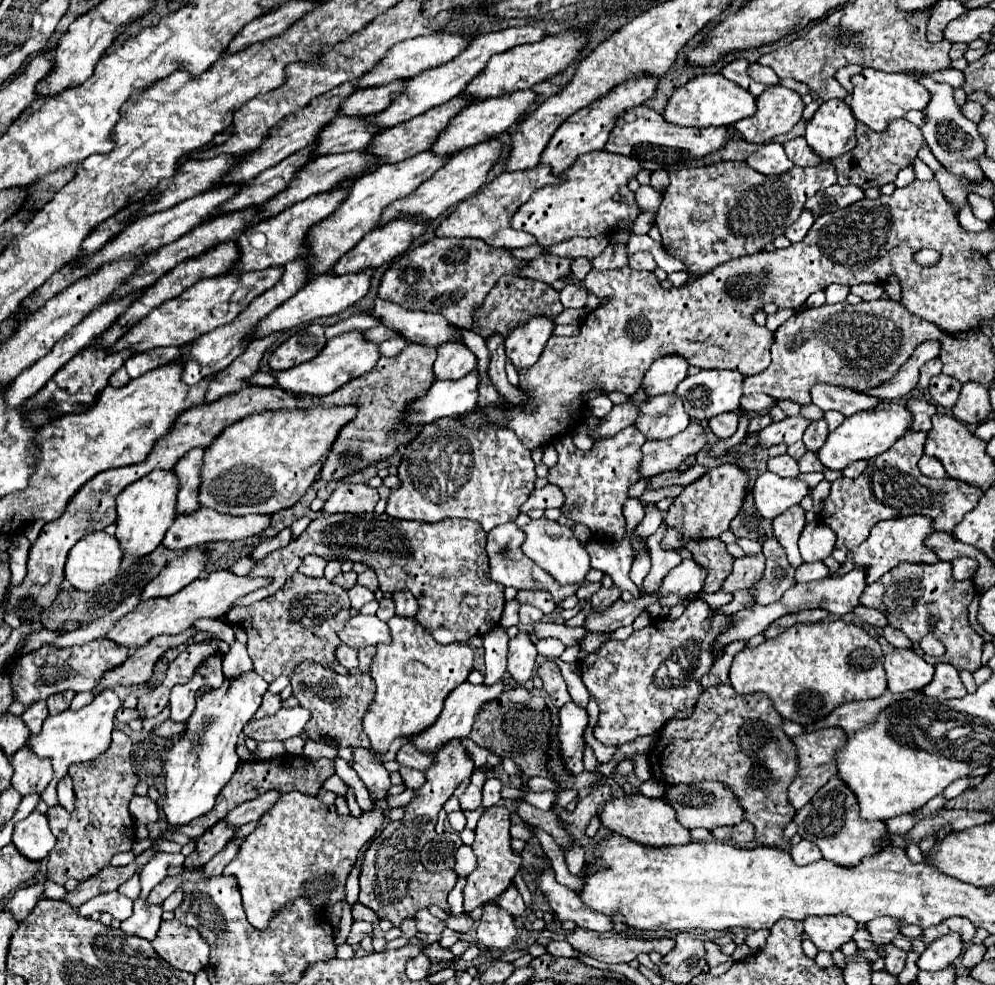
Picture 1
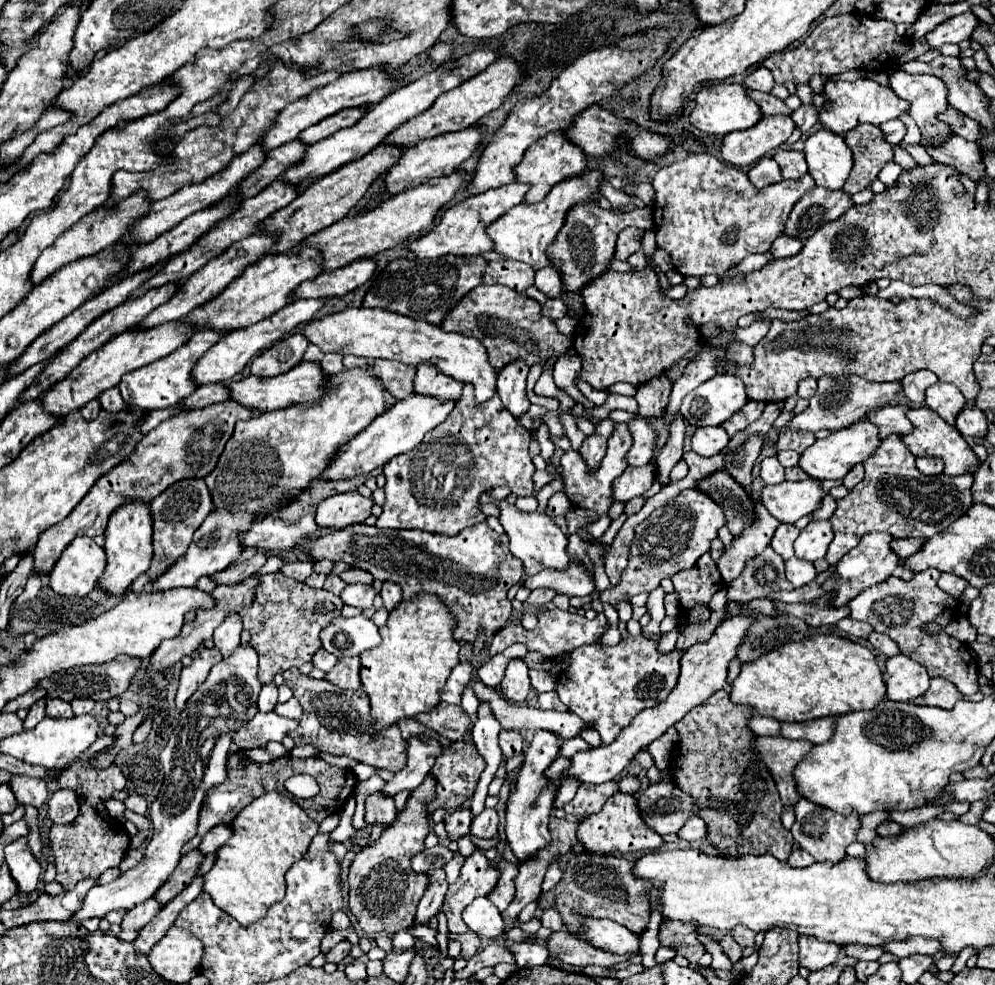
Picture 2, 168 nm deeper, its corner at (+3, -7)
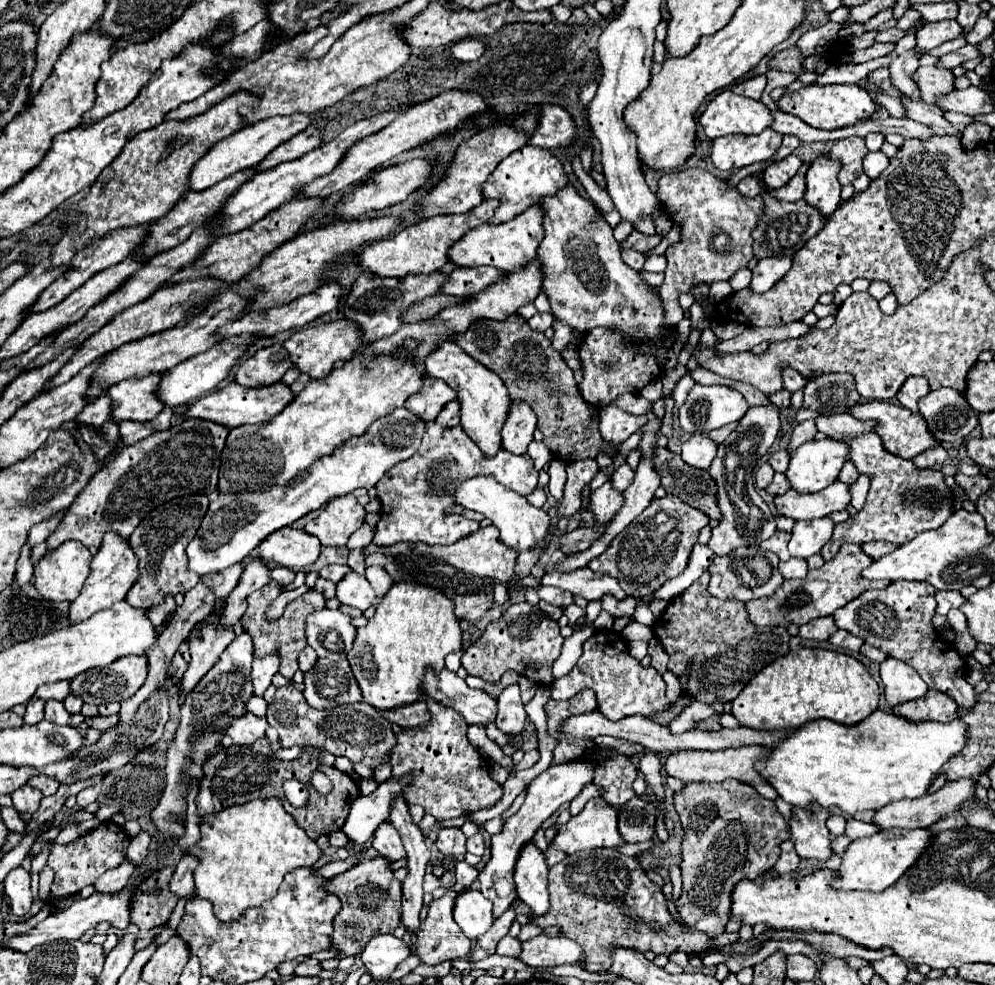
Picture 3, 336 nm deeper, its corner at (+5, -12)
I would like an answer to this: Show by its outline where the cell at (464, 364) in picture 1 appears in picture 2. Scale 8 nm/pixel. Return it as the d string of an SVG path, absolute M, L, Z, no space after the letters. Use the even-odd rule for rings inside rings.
M419 364L417 376L415 376L415 392L417 394L429 394L443 400L457 400L463 390L463 382L455 382L453 378L447 378L447 374L439 374L433 366Z

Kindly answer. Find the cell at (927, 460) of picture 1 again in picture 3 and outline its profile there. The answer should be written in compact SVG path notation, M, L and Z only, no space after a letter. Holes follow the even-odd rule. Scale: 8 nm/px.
M939 445L939 447L933 447L921 455L915 455L911 459L919 469L931 469L931 467L939 467L947 461L947 451Z

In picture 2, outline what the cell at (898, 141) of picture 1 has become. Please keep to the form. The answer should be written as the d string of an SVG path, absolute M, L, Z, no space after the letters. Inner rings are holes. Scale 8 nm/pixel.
M867 124L849 130L845 134L845 142L853 150L855 164L841 190L853 196L869 188L871 182L877 180L883 166L893 160L893 144L885 140L885 134L879 126Z

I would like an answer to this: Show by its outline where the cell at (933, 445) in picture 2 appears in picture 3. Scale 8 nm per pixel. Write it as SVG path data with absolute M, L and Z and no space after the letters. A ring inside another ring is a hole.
M869 401L869 403L859 403L857 407L853 407L853 411L849 411L849 415L853 415L855 419L861 419L861 421L875 421L877 423L875 433L883 439L883 447L901 459L913 459L915 455L923 453L925 449L939 445L935 441L935 437L927 431L925 419L919 413L913 413L901 405L895 405L889 401Z

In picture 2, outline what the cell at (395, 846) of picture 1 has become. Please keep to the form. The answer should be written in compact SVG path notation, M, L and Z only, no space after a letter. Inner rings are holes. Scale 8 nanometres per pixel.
M427 776L421 786L411 792L405 810L399 812L395 822L383 830L381 838L355 854L347 876L349 906L363 928L363 934L369 938L375 938L381 930L393 934L413 926L417 904L431 884L427 874L417 874L411 870L411 858L419 854L431 830L427 812L427 802L431 802L431 798L435 798L435 778Z

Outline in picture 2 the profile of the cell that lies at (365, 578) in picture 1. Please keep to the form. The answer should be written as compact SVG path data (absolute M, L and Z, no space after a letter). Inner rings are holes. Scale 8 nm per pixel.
M353 568L349 572L343 572L341 578L347 582L347 584L367 584L367 586L373 586L373 576L367 574L365 570L359 570L359 568Z

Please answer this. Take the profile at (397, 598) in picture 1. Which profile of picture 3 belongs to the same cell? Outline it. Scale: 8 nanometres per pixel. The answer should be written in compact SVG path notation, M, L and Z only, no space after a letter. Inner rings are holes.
M367 567L367 569L365 569L365 577L367 577L367 581L371 583L371 587L375 589L375 593L377 593L379 599L381 599L381 597L389 591L389 587L393 585L393 579L389 579L389 573L387 573L387 571L381 571L381 567Z

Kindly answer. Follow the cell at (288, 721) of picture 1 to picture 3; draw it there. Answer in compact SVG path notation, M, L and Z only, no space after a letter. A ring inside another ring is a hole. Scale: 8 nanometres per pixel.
M245 713L241 717L237 717L237 721L231 723L229 729L225 729L221 745L229 747L229 745L251 745L253 741L265 737L265 729L267 729L267 719L265 717L257 717L251 713Z

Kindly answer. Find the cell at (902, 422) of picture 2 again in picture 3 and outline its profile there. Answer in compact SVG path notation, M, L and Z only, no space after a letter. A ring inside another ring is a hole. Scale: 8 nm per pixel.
M839 413L839 415L819 415L815 419L817 431L825 433L831 439L845 439L845 437L857 437L861 433L873 431L875 423L865 423L859 421L847 413Z

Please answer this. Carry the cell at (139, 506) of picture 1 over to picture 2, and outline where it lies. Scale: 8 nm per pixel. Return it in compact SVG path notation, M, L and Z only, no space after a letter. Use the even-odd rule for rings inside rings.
M129 500L123 506L119 506L107 524L105 530L105 552L107 552L107 568L99 580L99 584L109 594L121 594L125 592L131 582L149 570L151 558L153 558L153 528L151 528L151 506L143 500Z

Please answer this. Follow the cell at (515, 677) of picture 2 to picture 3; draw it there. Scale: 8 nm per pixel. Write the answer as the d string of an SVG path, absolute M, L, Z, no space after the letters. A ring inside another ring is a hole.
M509 685L503 689L503 693L497 697L497 717L495 725L499 731L509 735L519 735L525 729L525 709L519 697L519 685Z

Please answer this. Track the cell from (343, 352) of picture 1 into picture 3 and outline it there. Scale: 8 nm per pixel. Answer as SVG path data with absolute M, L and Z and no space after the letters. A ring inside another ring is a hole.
M227 383L223 389L217 389L205 397L193 401L185 411L185 417L213 421L213 423L223 425L225 429L233 429L233 427L247 425L247 423L261 425L261 423L267 423L277 413L281 413L291 401L293 401L293 393L283 383L275 383L275 385L259 387L259 389L247 389L243 385L237 385L237 383Z

